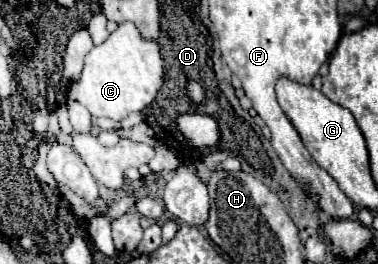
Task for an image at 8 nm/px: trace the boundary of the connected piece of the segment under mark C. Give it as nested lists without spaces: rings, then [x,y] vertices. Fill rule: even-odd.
[[[120,23],[102,45],[96,45],[86,55],[82,77],[70,86],[67,101],[84,105],[94,117],[122,121],[130,113],[146,109],[156,99],[162,83],[164,59],[160,53],[160,43],[144,39],[140,29],[136,29],[132,23]]]

